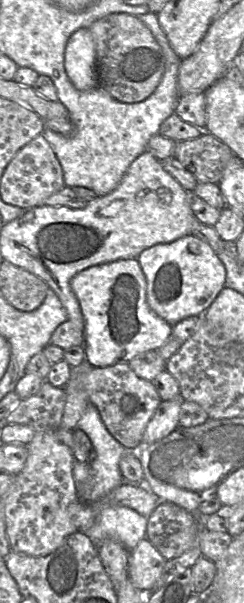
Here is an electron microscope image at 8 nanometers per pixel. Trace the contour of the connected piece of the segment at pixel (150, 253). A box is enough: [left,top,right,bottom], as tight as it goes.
[137,234,225,324]

